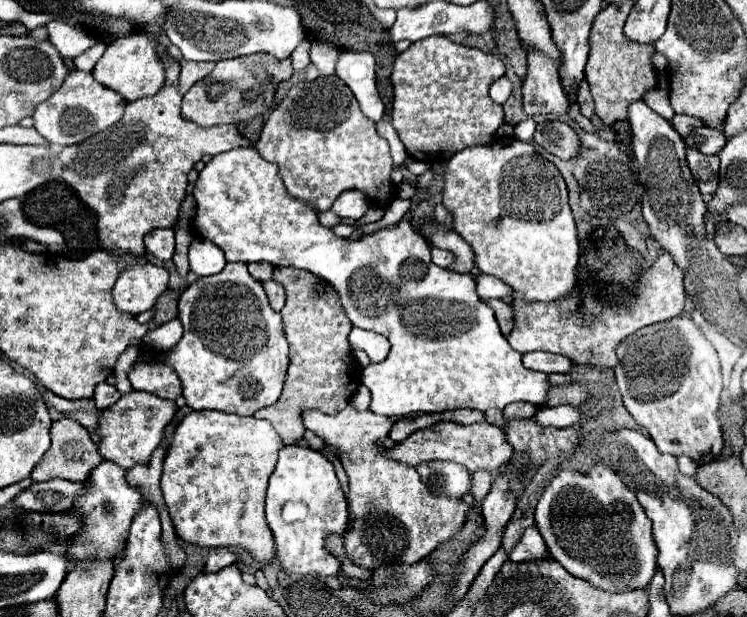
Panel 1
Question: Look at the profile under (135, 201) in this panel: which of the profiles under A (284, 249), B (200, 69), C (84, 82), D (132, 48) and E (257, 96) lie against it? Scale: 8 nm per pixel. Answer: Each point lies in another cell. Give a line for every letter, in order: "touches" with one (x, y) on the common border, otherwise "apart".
A: touches (230, 149)
B: touches (178, 80)
C: touches (101, 131)
D: touches (159, 90)
E: touches (197, 123)

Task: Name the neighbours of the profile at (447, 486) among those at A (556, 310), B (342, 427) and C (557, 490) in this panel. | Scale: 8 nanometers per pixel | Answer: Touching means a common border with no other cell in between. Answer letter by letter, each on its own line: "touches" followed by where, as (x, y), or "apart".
A: apart
B: touches (432, 491)
C: apart

